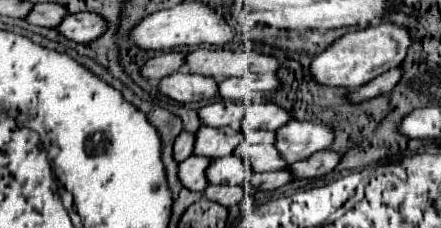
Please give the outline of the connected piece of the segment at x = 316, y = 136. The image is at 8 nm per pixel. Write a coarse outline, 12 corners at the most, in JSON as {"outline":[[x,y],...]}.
{"outline":[[289,120],[275,148],[287,164],[329,148],[329,126]]}

